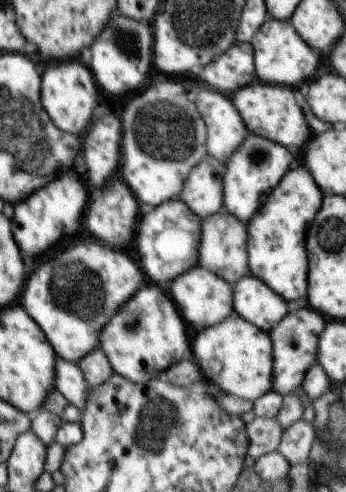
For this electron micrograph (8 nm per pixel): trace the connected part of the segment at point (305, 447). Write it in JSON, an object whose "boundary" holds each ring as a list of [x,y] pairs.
{"boundary":[[[304,418],[298,419],[282,434],[277,451],[291,466],[308,462],[315,436],[314,426]]]}

